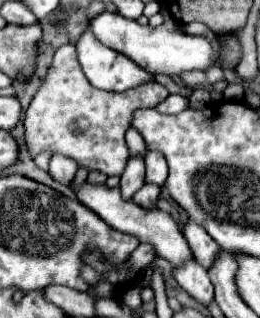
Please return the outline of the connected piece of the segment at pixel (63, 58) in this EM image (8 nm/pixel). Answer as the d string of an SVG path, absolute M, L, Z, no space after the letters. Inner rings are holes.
M61 45L53 55L43 85L25 111L27 151L31 157L43 151L51 151L51 155L61 153L87 171L101 171L107 177L121 175L129 159L125 131L130 127L131 113L147 105L159 105L167 95L169 91L159 83L147 83L125 93L97 89L83 75L75 45Z

